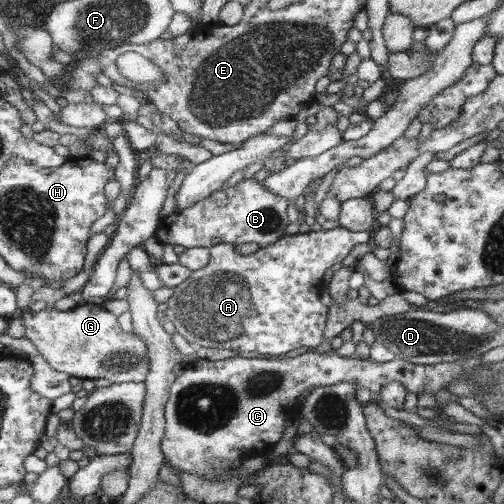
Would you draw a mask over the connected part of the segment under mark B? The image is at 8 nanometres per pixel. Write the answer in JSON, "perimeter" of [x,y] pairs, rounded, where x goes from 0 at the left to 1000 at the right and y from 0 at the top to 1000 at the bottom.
{"perimeter":[[[504,349],[484,353],[466,369],[433,375],[423,381],[411,395],[389,401],[377,413],[365,413],[361,421],[345,421],[327,431],[319,431],[308,464],[310,476],[327,484],[357,484],[365,492],[417,492],[429,484],[496,484],[508,480],[516,486],[538,486],[546,482],[560,464],[563,452],[571,448],[571,429],[567,429],[567,413],[571,399],[548,387],[540,379],[524,371],[524,363],[508,359]]]}

